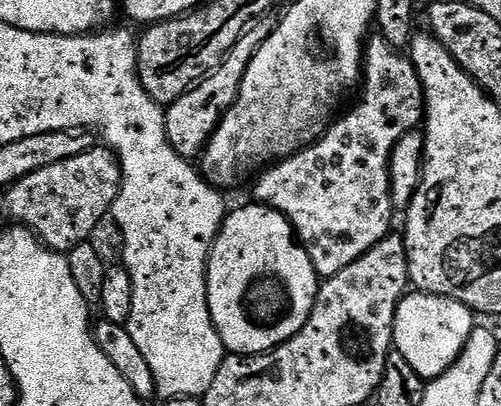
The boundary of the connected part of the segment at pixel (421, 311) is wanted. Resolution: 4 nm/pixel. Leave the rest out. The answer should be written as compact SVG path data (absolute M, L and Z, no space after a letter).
M424 293L406 294L400 305L397 306L397 312L395 313L393 347L396 354L403 356L407 361L407 365L411 365L411 369L415 369L415 373L419 373L421 379L426 381L434 379L442 375L463 353L471 333L475 330L473 319L475 320L474 312L454 299L444 299L441 295L427 295Z

